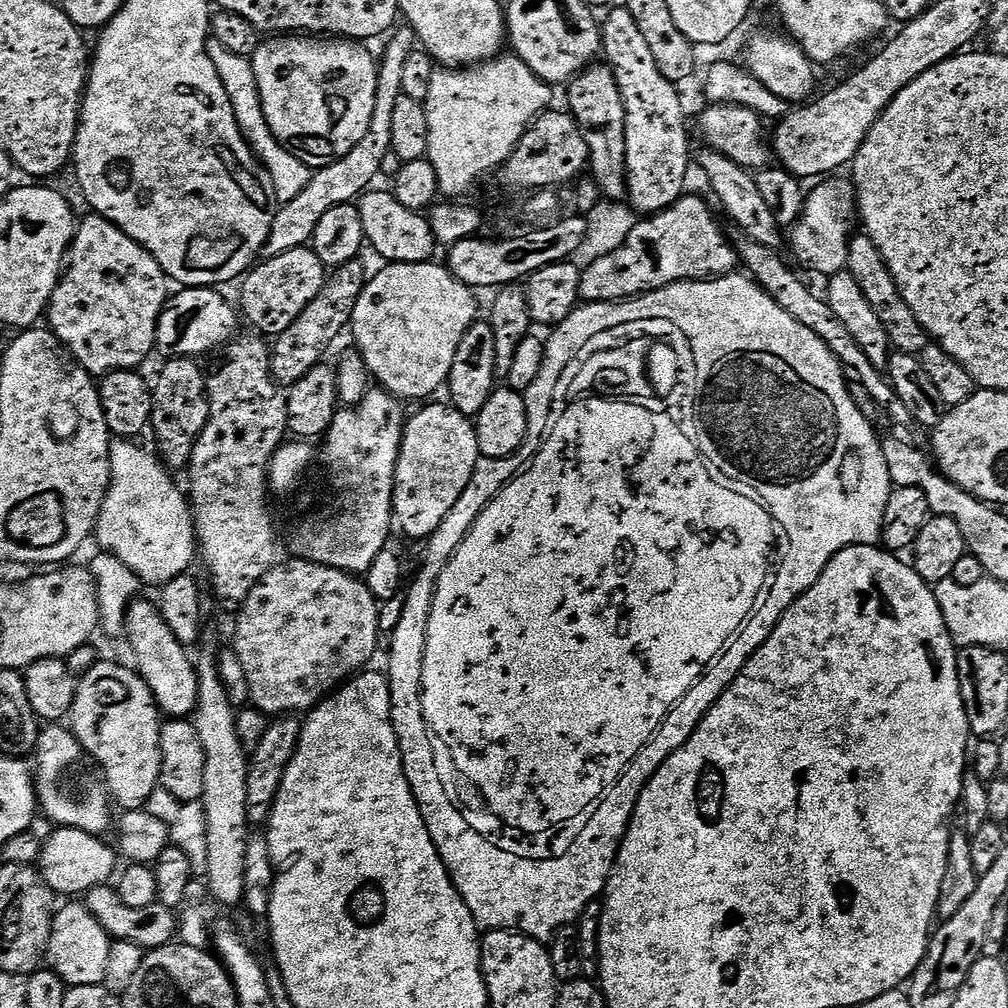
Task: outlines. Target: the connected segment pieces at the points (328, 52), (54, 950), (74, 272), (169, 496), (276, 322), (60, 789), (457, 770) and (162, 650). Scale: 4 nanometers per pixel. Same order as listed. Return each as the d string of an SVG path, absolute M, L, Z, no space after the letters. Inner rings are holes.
M276 34L265 39L260 48L251 56L254 78L258 82L258 90L262 98L262 110L266 114L266 122L274 134L274 138L285 148L286 151L294 154L308 168L313 170L325 168L345 157L366 136L370 128L370 119L374 114L374 100L377 97L377 78L379 76L378 64L375 55L372 56L364 50L363 45L347 38L331 38L328 36L309 36L306 34Z
M68 902L65 904L68 905L65 908L63 905L52 917L46 957L47 967L57 972L64 979L65 985L73 988L103 984L110 962L113 941L108 931L96 921L94 914L90 914L90 910L84 907L83 903Z
M88 214L77 228L75 225L66 267L48 302L46 324L68 349L72 359L94 378L103 378L114 371L133 371L139 369L139 364L157 347L159 316L170 299L168 287L170 281L162 266L158 266L156 259L141 244L134 242L134 238L130 238L106 217Z
M113 439L108 449L108 461L110 462L110 482L108 483L108 493L100 507L100 517L96 519L96 527L94 529L94 540L101 544L100 548L105 553L113 555L114 558L120 559L134 572L145 585L157 584L163 586L176 579L179 576L185 575L189 571L188 567L192 564L192 559L195 561L198 556L198 541L196 538L196 525L192 523L192 510L190 500L187 495L184 496L176 489L176 484L171 480L169 469L157 457L152 457L144 448L139 448L136 442L131 439Z
M308 246L286 250L286 254L269 256L263 262L265 264L257 263L243 277L239 285L238 308L243 319L248 319L257 328L253 328L257 333L275 338L283 334L294 318L298 318L298 314L302 314L302 310L306 310L306 306L310 306L310 302L314 302L317 294L324 289L326 266Z
M48 726L41 731L36 750L34 753L34 779L36 782L36 798L38 801L39 811L46 819L56 828L73 828L74 830L86 830L86 834L91 836L107 837L107 832L114 828L114 820L112 824L112 808L113 801L110 799L109 793L103 787L100 788L84 788L80 792L80 796L76 793L74 785L68 781L68 775L75 770L80 764L80 759L85 759L86 753L81 748L80 743L76 740L76 735L64 726Z
M729 274L711 280L684 280L680 284L671 284L665 288L659 288L657 292L648 292L644 296L637 296L635 300L622 300L615 304L584 302L575 307L572 314L564 321L555 325L551 332L552 337L547 337L544 345L542 370L538 370L538 378L534 378L531 386L522 393L529 410L544 408L544 413L537 420L535 417L534 426L529 427L528 437L524 439L524 448L527 451L515 461L517 464L501 480L480 480L482 476L479 471L470 474L470 482L466 482L466 490L462 490L462 495L458 497L458 502L454 502L450 514L446 514L446 518L442 518L442 526L438 526L438 530L434 530L434 534L428 537L426 541L428 553L424 556L424 565L421 566L416 581L409 588L407 585L406 595L403 597L404 606L401 621L398 622L396 629L390 633L392 649L388 652L388 668L386 667L391 694L391 720L395 736L398 738L406 778L410 782L422 818L428 823L434 846L449 874L452 875L452 881L458 890L458 894L462 894L470 914L475 918L477 928L490 932L521 932L523 936L533 936L534 939L541 942L551 941L557 935L555 932L559 928L574 923L592 900L596 899L597 901L603 895L603 891L608 887L608 879L612 877L612 867L616 865L616 856L620 853L620 843L624 841L624 835L628 832L628 824L632 820L633 810L636 808L637 798L640 796L641 790L645 787L649 778L660 768L662 762L670 754L676 752L693 735L705 714L716 704L717 698L739 676L744 668L744 663L764 645L766 638L776 629L777 622L783 618L786 610L790 610L794 601L803 592L810 590L810 586L814 586L814 582L818 582L818 578L826 570L826 566L845 548L855 544L879 545L881 543L886 502L890 502L890 494L894 487L890 478L890 470L886 466L881 437L876 437L871 422L864 417L863 410L856 405L856 400L852 397L847 382L844 381L846 373L840 367L840 359L832 353L826 342L822 342L822 338L818 338L818 334L814 334L814 330L806 330L806 326L802 326L802 322L794 322L794 318L790 318L790 314L786 314L786 310L782 310L782 306L778 306L778 302L774 302L774 298L767 296L759 284L747 275ZM574 398L578 398L579 405L577 407L574 406ZM704 434L708 436L708 448L712 448L712 456L716 456L716 460L728 460L728 464L740 464L740 468L724 468L721 471L718 466L714 466L710 462L710 459L704 460L702 458L702 444L704 444L702 438L704 438ZM728 472L732 472L732 480L735 476L740 476L739 480L736 483L728 480L726 476ZM743 480L748 480L747 487L740 486ZM751 484L756 484L756 488L760 488L760 492L764 492L765 498L762 498L760 502L752 502L752 495L748 493L747 489ZM770 504L776 511L776 516L780 516L780 520L784 520L784 524L788 524L788 532L792 532L792 544L786 542L784 550L780 550L776 546L776 542L772 540L772 528L778 526L778 518L770 518ZM788 552L792 552L792 556L788 559L788 564L784 565L780 562L780 556L788 554ZM764 584L772 584L772 593L765 598L764 608L757 610L756 617L753 620L748 620L748 615L756 608L756 599L759 598Z
M136 598L125 614L124 633L136 659L135 671L146 682L150 694L156 700L156 707L168 718L188 718L196 711L198 702L197 665L188 657L189 649L180 644L173 630L166 624L159 607L143 598Z

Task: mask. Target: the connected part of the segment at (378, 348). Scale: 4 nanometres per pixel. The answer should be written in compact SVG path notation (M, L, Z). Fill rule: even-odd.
M389 263L376 277L365 283L362 294L354 306L350 336L356 339L355 351L362 354L371 379L386 392L401 401L427 401L436 391L443 389L448 375L454 366L454 354L458 354L458 342L470 326L477 323L476 296L473 289L467 288L458 278L454 278L443 263L423 264Z

